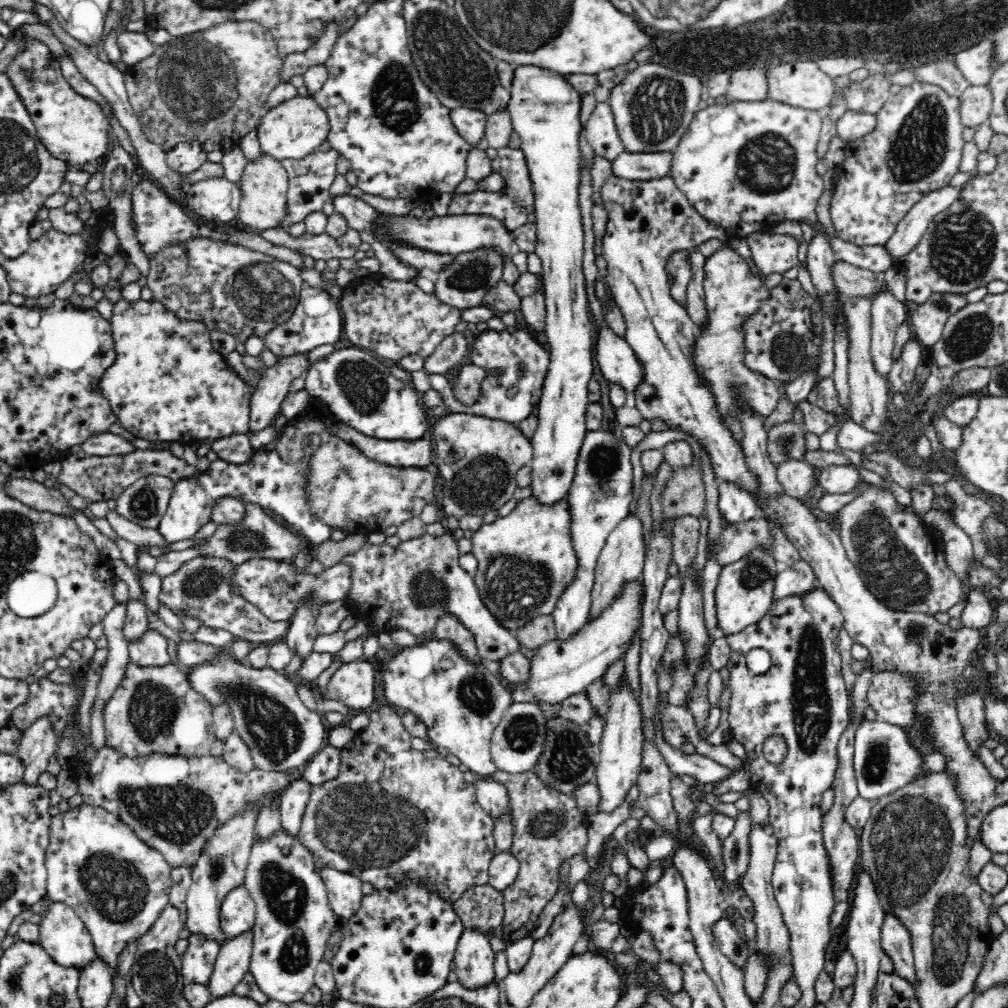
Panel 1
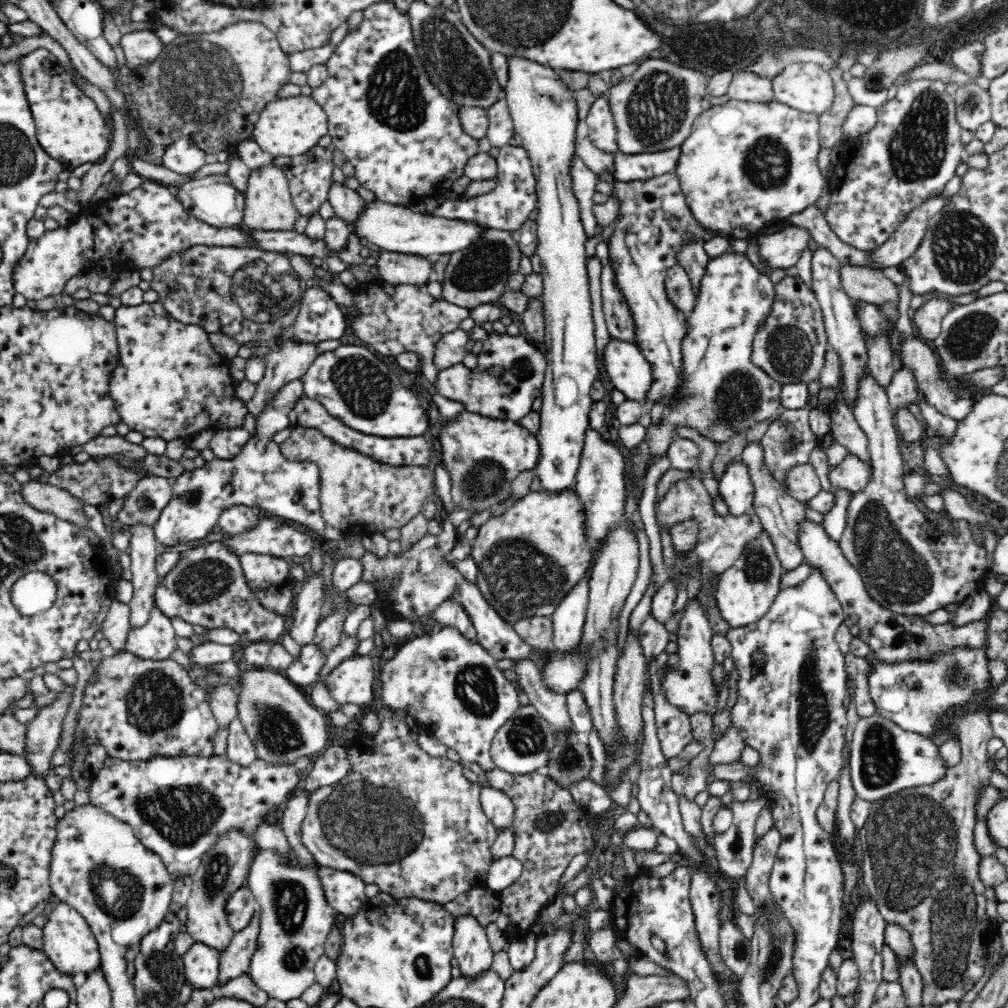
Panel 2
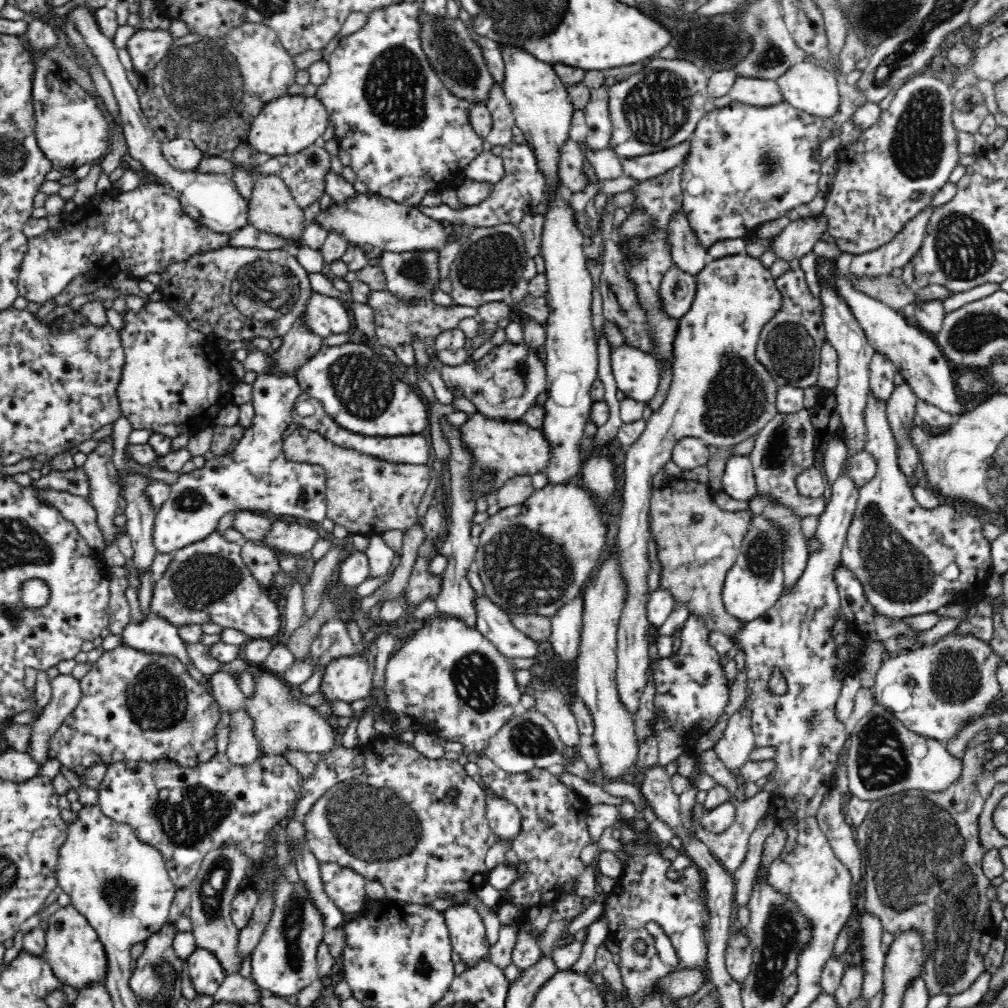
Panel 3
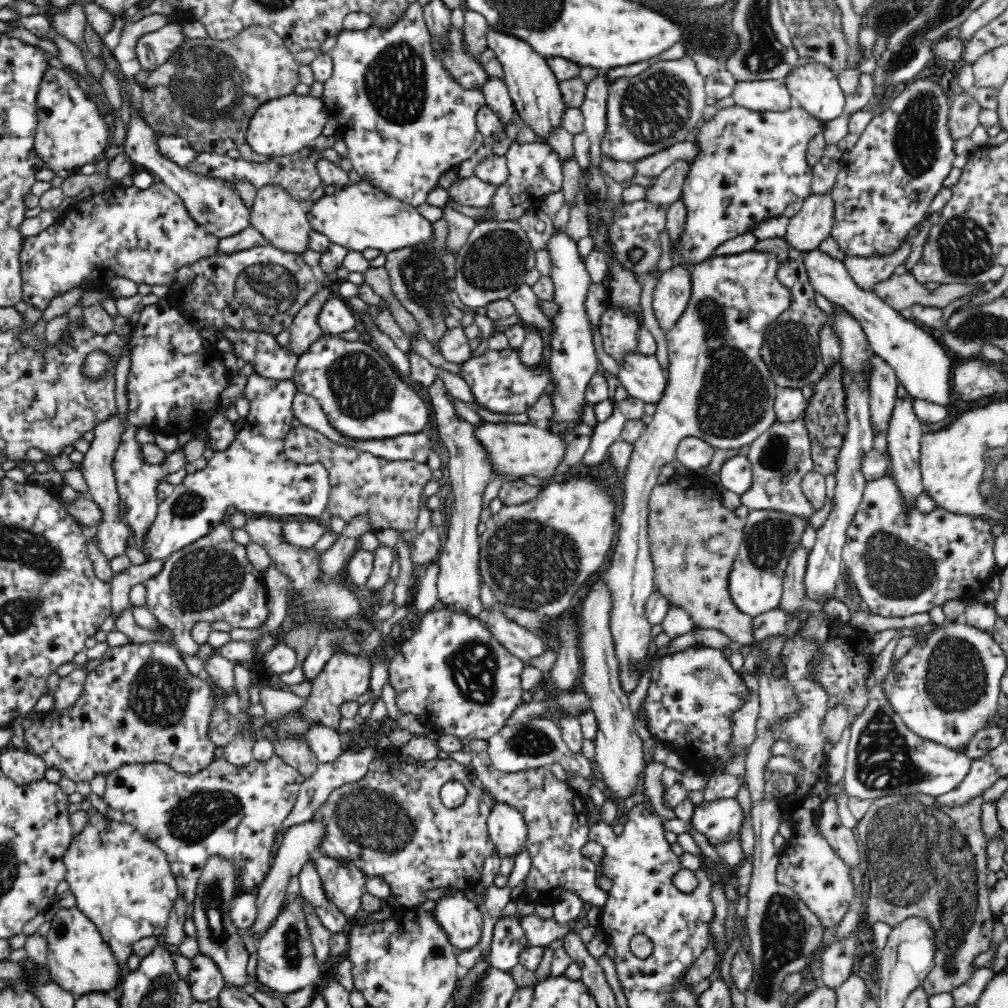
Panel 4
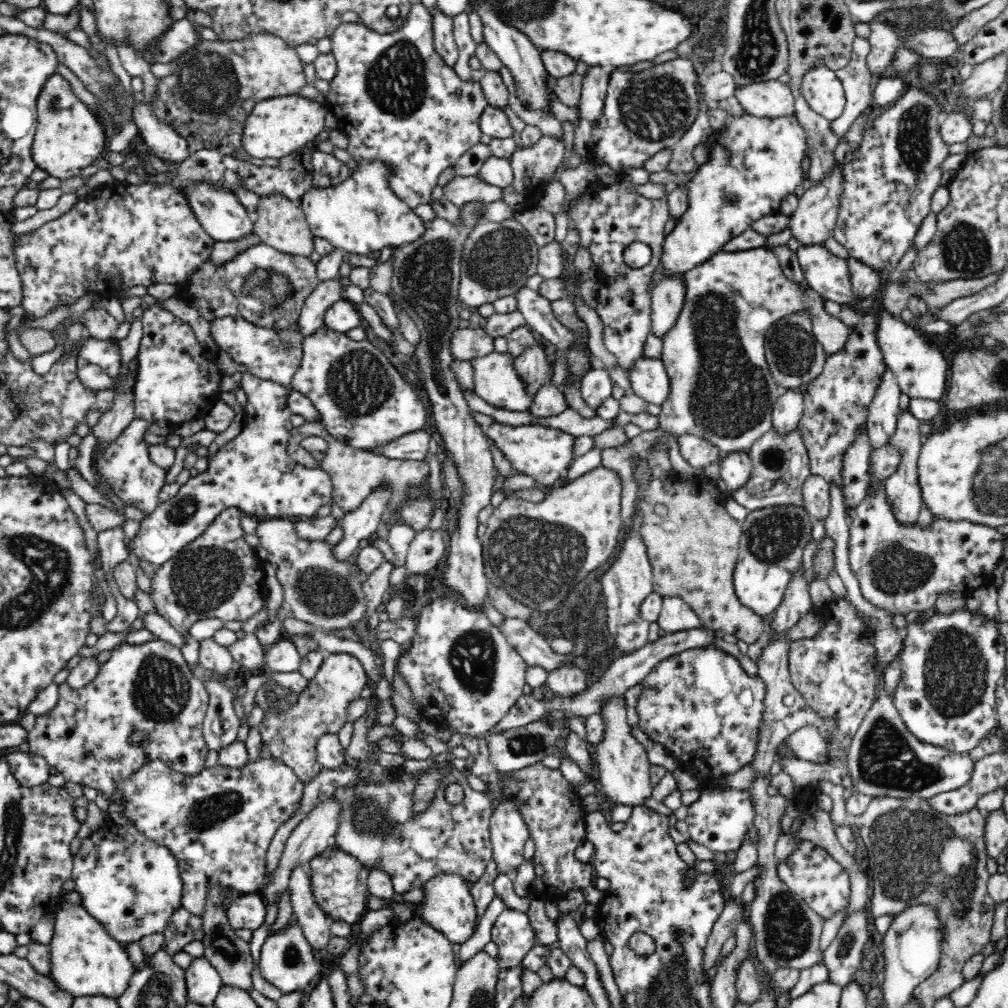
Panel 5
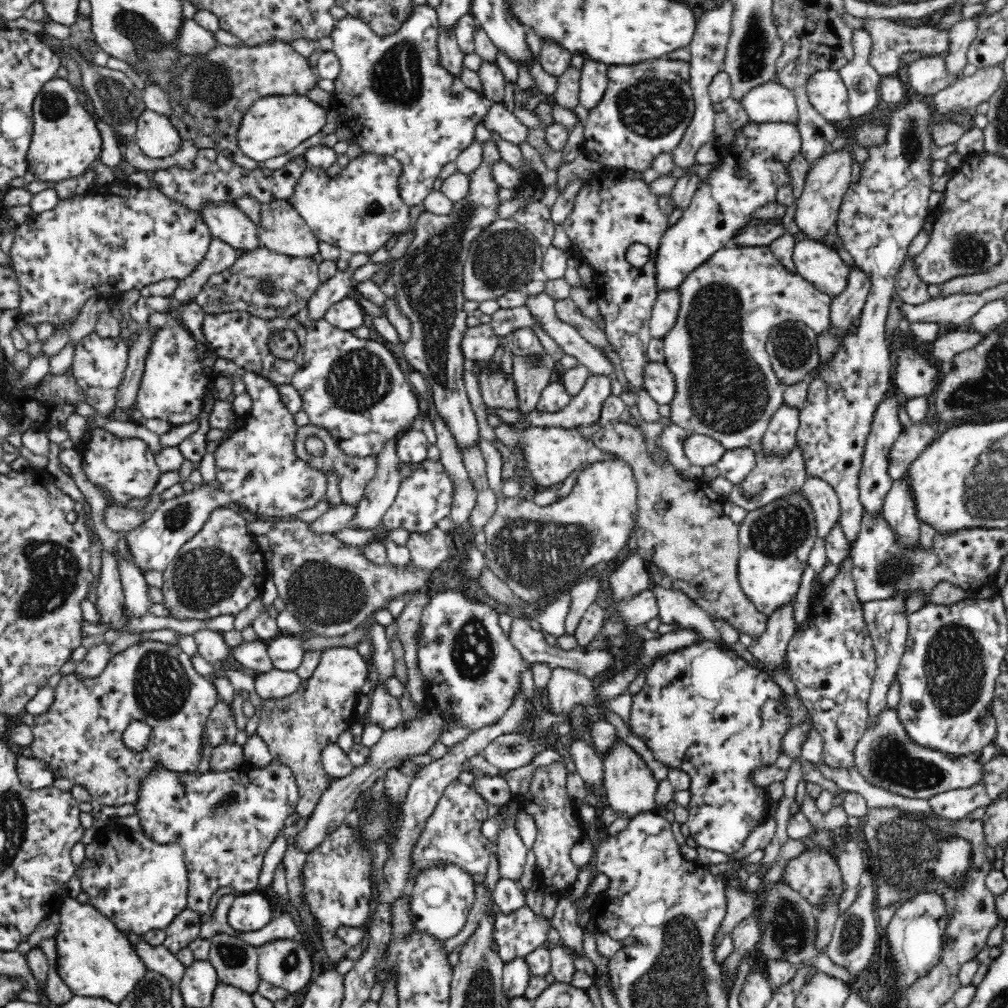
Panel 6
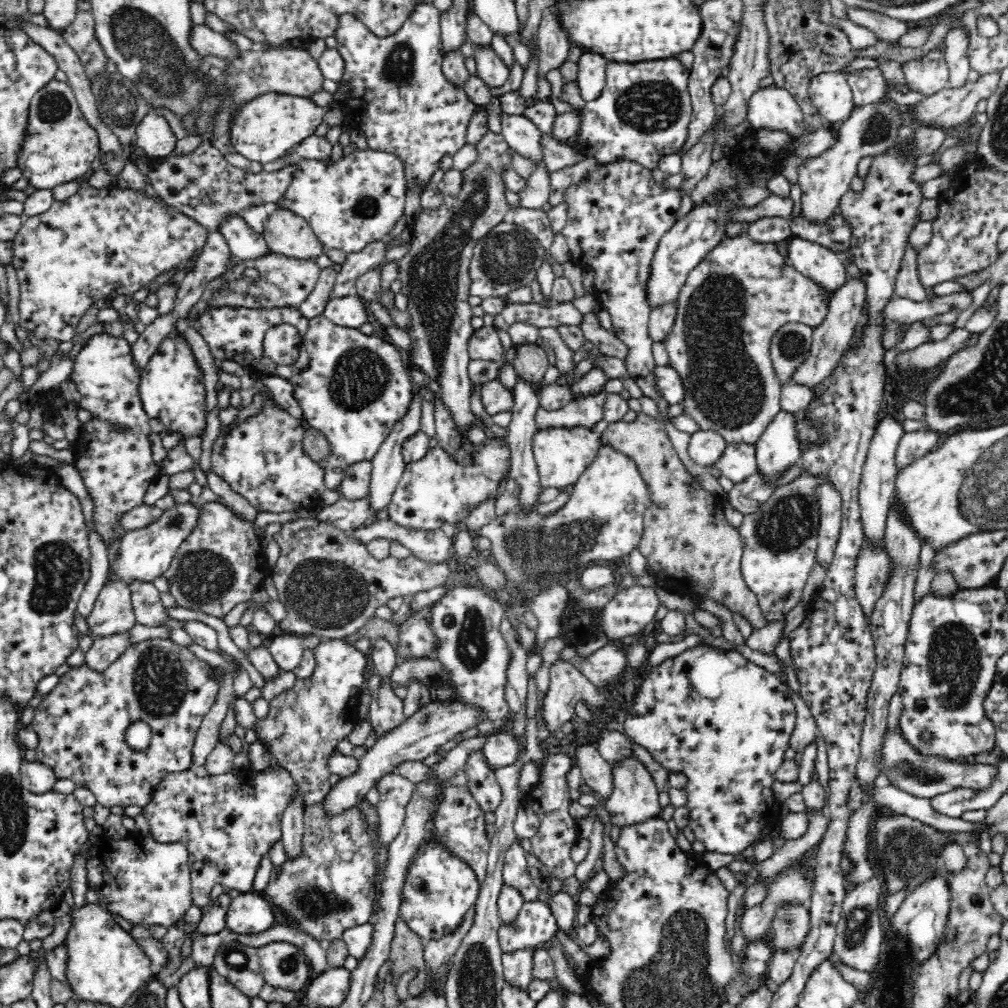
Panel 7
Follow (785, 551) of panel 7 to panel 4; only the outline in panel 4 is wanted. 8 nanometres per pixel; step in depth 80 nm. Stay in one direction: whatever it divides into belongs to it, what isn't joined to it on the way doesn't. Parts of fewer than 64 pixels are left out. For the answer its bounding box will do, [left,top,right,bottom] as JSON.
[728,509,806,618]

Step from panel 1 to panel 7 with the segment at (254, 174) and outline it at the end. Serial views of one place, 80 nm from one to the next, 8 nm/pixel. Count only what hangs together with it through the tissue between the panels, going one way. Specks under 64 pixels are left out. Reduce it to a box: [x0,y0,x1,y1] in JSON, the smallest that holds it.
[260,206,325,260]

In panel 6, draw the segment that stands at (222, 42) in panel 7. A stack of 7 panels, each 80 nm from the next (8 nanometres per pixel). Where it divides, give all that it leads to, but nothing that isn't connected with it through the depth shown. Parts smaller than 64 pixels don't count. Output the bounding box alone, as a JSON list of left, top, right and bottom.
[174,19,216,55]

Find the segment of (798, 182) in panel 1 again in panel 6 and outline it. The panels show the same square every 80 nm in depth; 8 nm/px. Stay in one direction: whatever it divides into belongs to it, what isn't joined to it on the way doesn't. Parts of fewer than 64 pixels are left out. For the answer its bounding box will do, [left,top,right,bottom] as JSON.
[656,122,802,289]

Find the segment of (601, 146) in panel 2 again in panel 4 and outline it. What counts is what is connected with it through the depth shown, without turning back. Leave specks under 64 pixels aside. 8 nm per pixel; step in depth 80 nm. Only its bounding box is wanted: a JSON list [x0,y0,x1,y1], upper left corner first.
[581,74,608,164]

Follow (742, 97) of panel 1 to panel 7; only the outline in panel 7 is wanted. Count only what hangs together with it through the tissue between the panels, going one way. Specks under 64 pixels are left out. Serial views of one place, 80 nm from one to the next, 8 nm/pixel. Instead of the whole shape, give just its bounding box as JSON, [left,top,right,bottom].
[746,84,804,137]

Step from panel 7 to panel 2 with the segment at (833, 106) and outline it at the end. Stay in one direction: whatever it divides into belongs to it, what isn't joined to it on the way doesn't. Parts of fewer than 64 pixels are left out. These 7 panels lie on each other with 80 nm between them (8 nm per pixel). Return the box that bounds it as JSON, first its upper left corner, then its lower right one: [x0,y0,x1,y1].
[771,62,834,114]

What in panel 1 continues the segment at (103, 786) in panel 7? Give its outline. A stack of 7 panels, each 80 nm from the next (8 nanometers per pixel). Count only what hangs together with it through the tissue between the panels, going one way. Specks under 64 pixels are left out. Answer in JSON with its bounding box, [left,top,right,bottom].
[103,663,215,756]

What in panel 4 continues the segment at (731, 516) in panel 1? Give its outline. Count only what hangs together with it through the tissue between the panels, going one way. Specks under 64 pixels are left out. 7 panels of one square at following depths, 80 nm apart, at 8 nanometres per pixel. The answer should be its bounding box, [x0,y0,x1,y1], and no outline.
[720,454,753,497]

